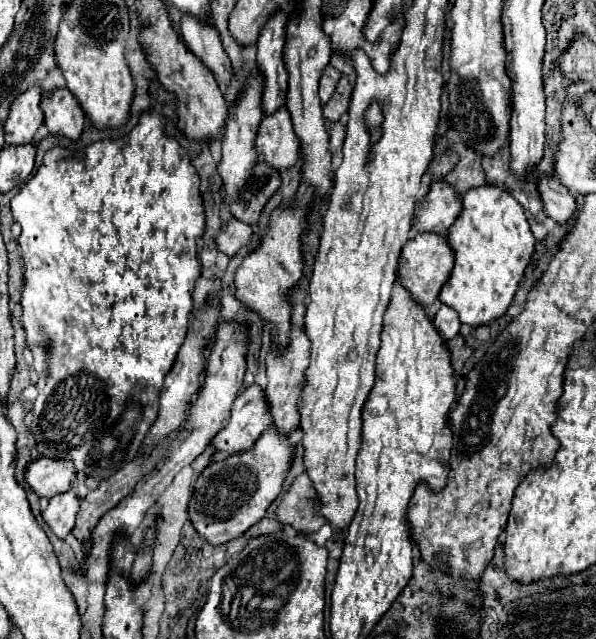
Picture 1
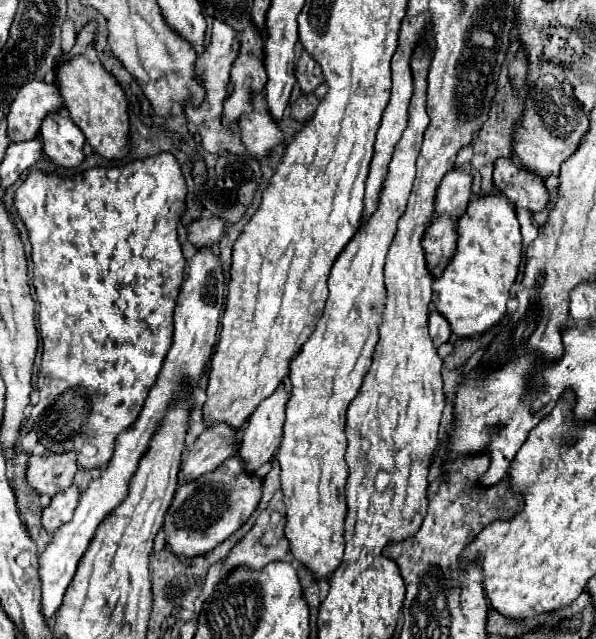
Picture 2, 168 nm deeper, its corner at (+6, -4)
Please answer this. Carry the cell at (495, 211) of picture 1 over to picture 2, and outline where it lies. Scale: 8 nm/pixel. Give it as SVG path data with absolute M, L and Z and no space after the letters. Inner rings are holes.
M504 195L472 199L466 213L458 219L458 235L458 249L450 265L432 285L434 307L438 313L430 313L428 327L436 347L446 343L452 333L458 337L472 337L488 331L502 321L506 315L510 287L516 281L522 261L520 225L514 209Z

